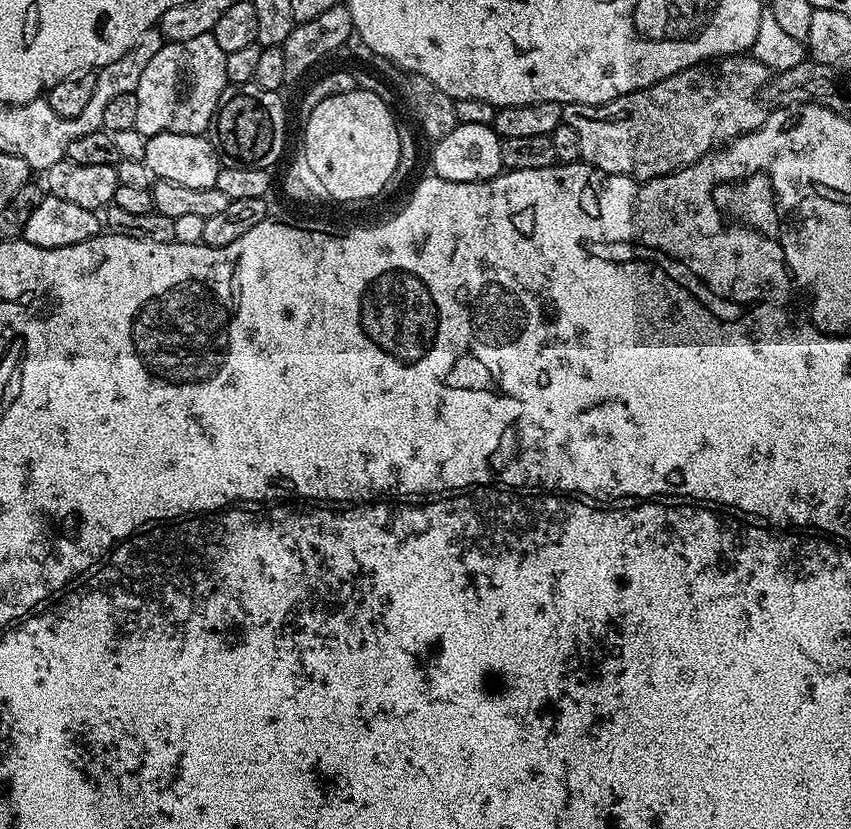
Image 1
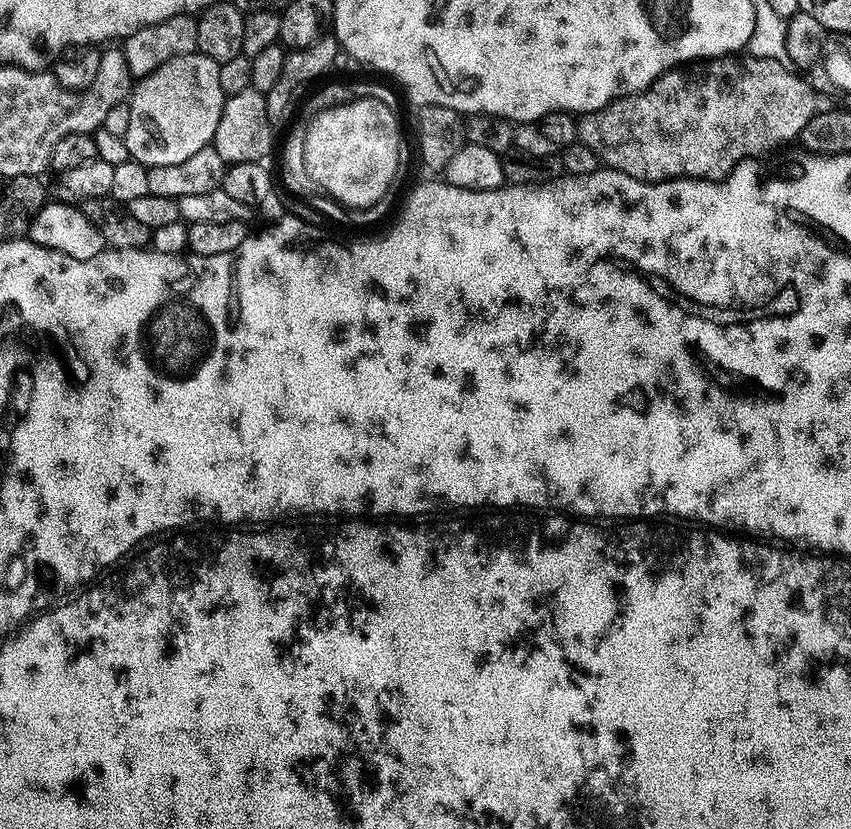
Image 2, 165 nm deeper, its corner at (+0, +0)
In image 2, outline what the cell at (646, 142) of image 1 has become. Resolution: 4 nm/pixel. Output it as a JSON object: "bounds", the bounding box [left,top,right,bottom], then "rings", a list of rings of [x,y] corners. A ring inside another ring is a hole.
{"bounds":[579,54,818,180],"rings":[[[729,54],[687,65],[686,70],[664,72],[644,92],[622,96],[597,112],[579,117],[579,143],[590,146],[601,165],[639,180],[724,180],[744,160],[759,157],[779,140],[799,137],[818,111],[816,92],[787,63],[749,54]]]}

